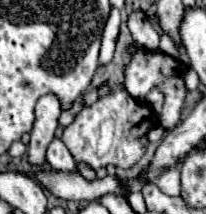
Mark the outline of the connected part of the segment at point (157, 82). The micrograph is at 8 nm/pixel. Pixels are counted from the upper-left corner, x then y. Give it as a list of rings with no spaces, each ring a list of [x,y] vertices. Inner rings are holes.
[[[136,46],[136,52],[130,56],[128,64],[124,66],[124,84],[126,84],[126,90],[136,98],[136,100],[144,100],[146,94],[152,90],[152,88],[158,88],[162,94],[164,94],[164,106],[162,106],[162,112],[160,112],[160,124],[164,130],[172,130],[178,122],[180,122],[180,114],[182,114],[182,108],[184,108],[184,100],[186,100],[186,84],[184,84],[184,74],[186,74],[186,66],[168,56],[168,54],[162,54],[162,52],[152,52],[152,50],[144,50],[142,46]]]

